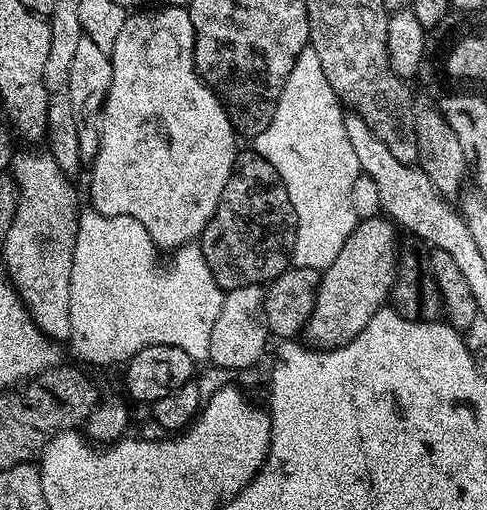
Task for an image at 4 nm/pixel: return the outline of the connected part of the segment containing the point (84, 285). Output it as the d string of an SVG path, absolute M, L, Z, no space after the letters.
M87 207L79 214L79 230L77 231L76 247L73 251L72 263L72 283L69 285L69 327L71 336L69 345L71 349L83 361L88 361L91 365L115 365L126 363L131 360L137 351L141 351L150 345L173 345L181 347L183 351L190 355L196 363L206 362L209 358L209 339L213 336L213 323L217 323L217 315L221 315L221 303L223 302L224 289L213 279L213 271L209 271L209 263L205 263L205 255L198 244L192 243L182 245L181 248L174 250L171 266L162 269L159 266L160 250L155 248L153 239L137 219L126 217L125 215L99 213L94 207Z

